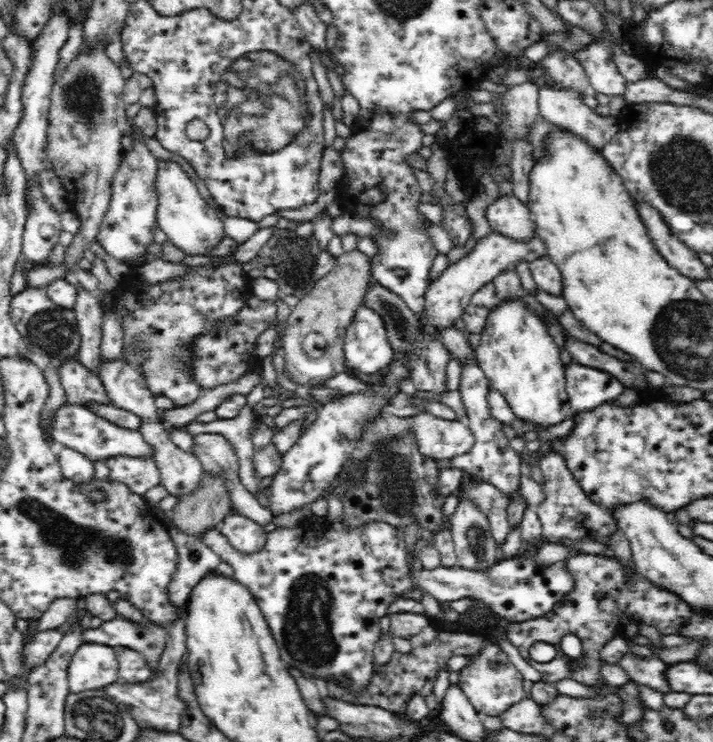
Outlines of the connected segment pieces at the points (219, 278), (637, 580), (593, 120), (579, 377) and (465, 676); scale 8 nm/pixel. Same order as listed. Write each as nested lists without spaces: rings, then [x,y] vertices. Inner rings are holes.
[[[232,255],[228,257],[224,257],[224,260],[220,263],[221,265],[206,265],[206,266],[192,266],[190,268],[190,272],[188,274],[184,274],[184,276],[180,276],[180,278],[174,278],[174,280],[166,280],[166,282],[160,282],[158,284],[146,284],[145,282],[141,282],[138,279],[137,273],[130,272],[125,275],[119,282],[117,286],[118,290],[118,298],[119,304],[118,309],[120,309],[120,315],[122,315],[122,331],[124,331],[124,357],[126,357],[127,362],[129,364],[133,364],[134,367],[138,368],[142,375],[144,375],[144,379],[146,379],[146,385],[148,385],[148,389],[152,391],[152,394],[157,396],[166,396],[166,398],[170,398],[173,400],[173,403],[176,407],[183,407],[189,404],[192,404],[199,396],[202,389],[196,384],[196,381],[193,379],[193,374],[191,374],[191,368],[189,368],[189,356],[191,355],[191,342],[196,335],[207,333],[212,329],[215,329],[215,326],[218,323],[221,323],[222,319],[230,318],[232,315],[235,315],[240,308],[246,306],[248,304],[249,296],[251,295],[251,288],[248,284],[248,277],[245,272],[242,271],[242,267],[240,263],[234,262],[232,259]],[[133,279],[137,280],[137,284],[132,282]]]
[[[574,551],[564,561],[564,570],[565,573],[569,574],[570,581],[573,582],[573,589],[566,592],[560,600],[557,600],[552,611],[548,611],[544,616],[530,619],[526,624],[513,624],[510,622],[505,628],[506,638],[519,650],[522,657],[540,672],[541,680],[544,682],[554,683],[564,679],[572,679],[593,687],[602,684],[602,682],[605,683],[602,674],[600,674],[600,668],[602,668],[604,661],[600,659],[598,650],[602,650],[607,643],[614,639],[614,636],[618,635],[618,632],[622,632],[620,620],[626,618],[626,616],[630,616],[636,622],[650,624],[660,632],[661,636],[669,637],[678,635],[682,629],[687,628],[695,614],[695,610],[678,593],[662,589],[652,581],[641,578],[635,570],[635,564],[633,564],[632,570],[629,570],[629,568],[625,570],[625,566],[620,563],[616,556],[610,558],[610,556],[602,556],[602,554],[584,554],[584,552]],[[566,635],[576,635],[582,641],[583,652],[580,658],[576,658],[578,659],[576,663],[569,662],[570,659],[574,658],[569,658],[561,650],[561,640]],[[536,642],[546,642],[546,644],[556,646],[558,650],[556,656],[550,662],[534,662],[530,658],[529,649]]]
[[[546,81],[539,84],[538,108],[539,113],[549,122],[560,128],[575,134],[578,138],[585,140],[590,146],[601,150],[618,134],[620,124],[612,116],[603,117],[595,112],[593,108],[584,104],[584,98],[578,97],[572,90],[556,89]]]
[[[576,362],[565,365],[565,389],[574,415],[615,400],[624,388],[623,382],[607,372]]]
[[[487,643],[473,657],[469,665],[459,670],[459,687],[464,691],[468,700],[474,705],[478,714],[499,717],[513,704],[525,698],[522,674],[510,663],[508,655],[500,646]]]

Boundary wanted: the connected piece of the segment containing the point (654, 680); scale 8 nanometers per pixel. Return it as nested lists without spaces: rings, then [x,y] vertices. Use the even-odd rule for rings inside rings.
[[[629,652],[619,659],[618,665],[628,674],[630,681],[649,686],[664,695],[671,690],[671,686],[666,681],[666,668],[669,664],[656,656],[642,658]]]

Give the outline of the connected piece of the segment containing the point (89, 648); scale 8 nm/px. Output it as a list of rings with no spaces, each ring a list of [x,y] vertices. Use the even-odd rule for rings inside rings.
[[[84,642],[68,667],[69,692],[102,689],[119,678],[116,650],[103,643]]]

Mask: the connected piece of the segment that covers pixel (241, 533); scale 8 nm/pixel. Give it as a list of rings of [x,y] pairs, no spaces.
[[[234,510],[224,517],[220,532],[228,538],[229,544],[242,553],[253,553],[264,547],[268,538],[267,528],[263,528],[250,517],[237,514]]]

